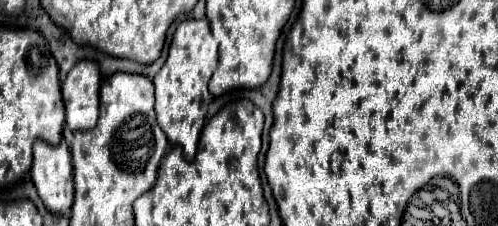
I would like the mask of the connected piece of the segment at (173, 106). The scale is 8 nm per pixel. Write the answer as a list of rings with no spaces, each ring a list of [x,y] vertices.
[[[205,18],[183,20],[173,34],[165,66],[153,78],[157,122],[165,130],[169,142],[181,146],[185,160],[193,160],[193,156],[197,154],[199,134],[205,124],[207,106],[213,100],[213,96],[207,90],[207,84],[217,66],[217,56],[217,42],[211,36],[209,22]]]

